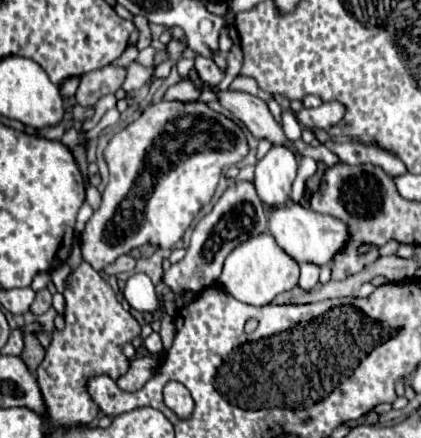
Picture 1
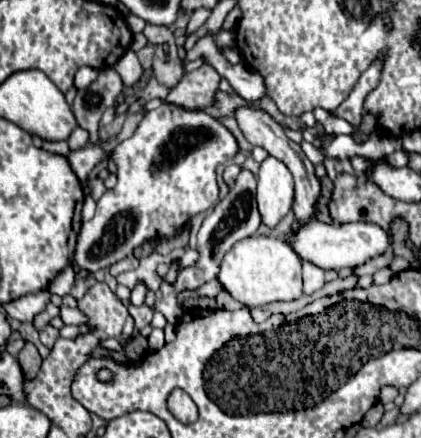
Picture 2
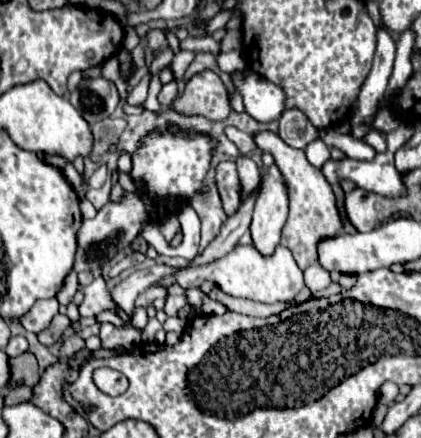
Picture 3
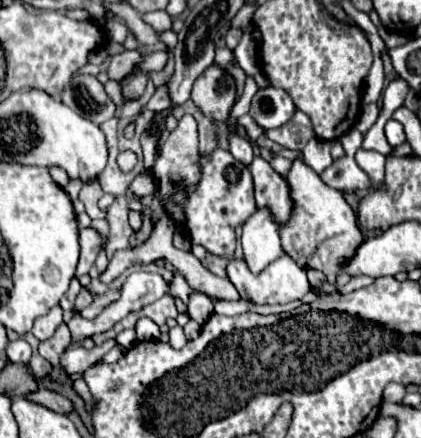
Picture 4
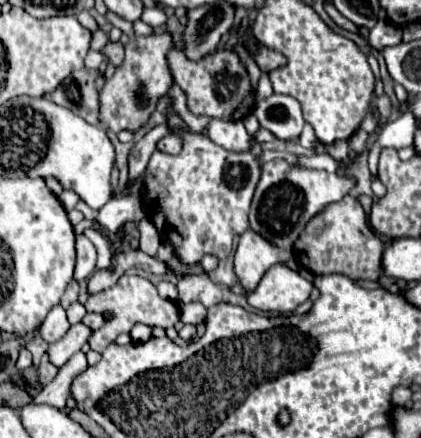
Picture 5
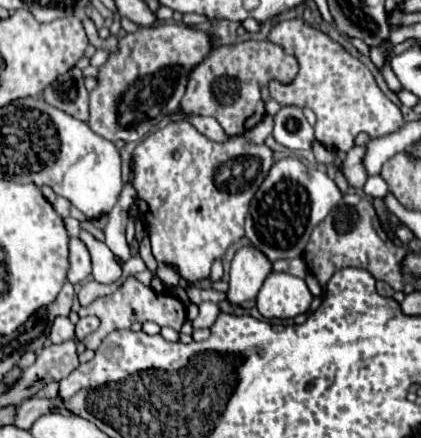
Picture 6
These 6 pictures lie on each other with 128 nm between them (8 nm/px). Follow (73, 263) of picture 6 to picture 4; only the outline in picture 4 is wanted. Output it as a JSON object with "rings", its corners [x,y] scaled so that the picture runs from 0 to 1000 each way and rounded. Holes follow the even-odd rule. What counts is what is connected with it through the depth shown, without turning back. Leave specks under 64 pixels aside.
{"rings":[[[223,521],[190,525],[190,598],[185,598],[185,612],[181,612],[185,635],[195,626],[214,621],[214,612],[223,607],[228,584],[238,580],[242,566],[252,566],[252,543],[242,543],[233,534],[233,525],[223,525]]]}

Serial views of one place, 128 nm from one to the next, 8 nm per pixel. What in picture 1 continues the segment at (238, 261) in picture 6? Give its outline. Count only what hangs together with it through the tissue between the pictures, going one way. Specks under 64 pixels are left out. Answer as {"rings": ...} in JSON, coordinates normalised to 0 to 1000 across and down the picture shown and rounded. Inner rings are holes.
{"rings":[[[646,333],[627,361],[608,374],[603,429],[632,470],[679,466],[689,429],[703,406],[708,361],[679,333]]]}

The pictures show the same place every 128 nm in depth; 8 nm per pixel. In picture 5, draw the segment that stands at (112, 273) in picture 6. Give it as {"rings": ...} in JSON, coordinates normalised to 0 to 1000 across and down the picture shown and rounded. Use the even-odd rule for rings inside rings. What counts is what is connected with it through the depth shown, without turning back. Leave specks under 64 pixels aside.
{"rings":[[[209,521],[209,525],[200,525],[200,534],[223,553],[223,562],[228,562],[230,573],[230,603],[228,612],[254,614],[264,610],[264,575],[261,562],[257,553],[252,553],[252,543],[233,530],[233,525],[223,525],[223,521]]]}

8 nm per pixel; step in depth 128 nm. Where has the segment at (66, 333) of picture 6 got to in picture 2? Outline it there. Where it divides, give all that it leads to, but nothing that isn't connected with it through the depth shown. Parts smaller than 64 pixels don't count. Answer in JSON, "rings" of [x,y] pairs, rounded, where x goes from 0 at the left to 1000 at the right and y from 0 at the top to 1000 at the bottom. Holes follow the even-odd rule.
{"rings":[[[86,667],[86,671],[62,671],[38,685],[24,685],[10,694],[10,708],[24,726],[48,731],[48,735],[76,735],[90,712],[109,703],[109,689],[119,685],[119,667]]]}

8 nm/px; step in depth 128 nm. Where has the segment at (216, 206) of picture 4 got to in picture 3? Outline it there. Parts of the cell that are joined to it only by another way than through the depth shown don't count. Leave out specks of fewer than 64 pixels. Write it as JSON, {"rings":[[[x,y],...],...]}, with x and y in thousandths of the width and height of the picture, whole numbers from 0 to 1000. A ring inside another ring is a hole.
{"rings":[[[551,365],[523,370],[523,379],[513,384],[513,420],[523,434],[532,479],[542,493],[551,493],[570,470],[570,406]]]}

